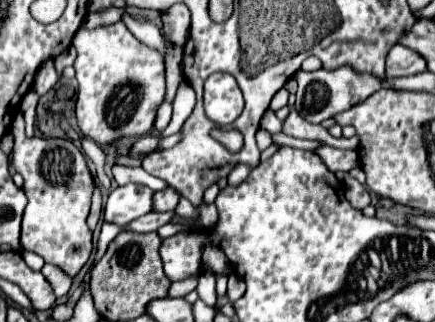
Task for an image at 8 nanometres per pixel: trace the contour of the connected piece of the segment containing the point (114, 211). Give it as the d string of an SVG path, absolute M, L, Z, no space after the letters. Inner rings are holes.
M128 183L124 187L116 187L106 201L104 219L122 227L152 211L152 195L154 191L146 185Z

